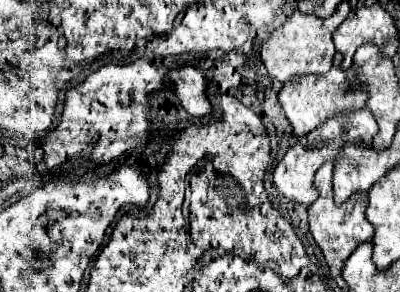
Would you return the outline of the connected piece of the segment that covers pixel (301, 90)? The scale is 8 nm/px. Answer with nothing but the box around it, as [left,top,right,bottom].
[278,53,368,137]

